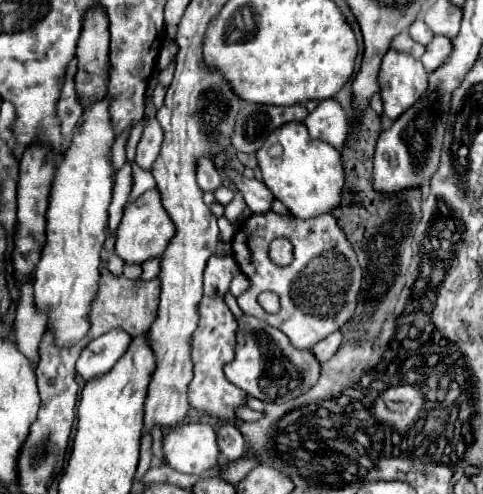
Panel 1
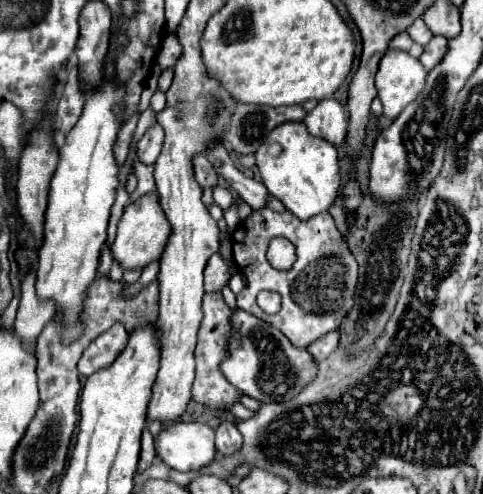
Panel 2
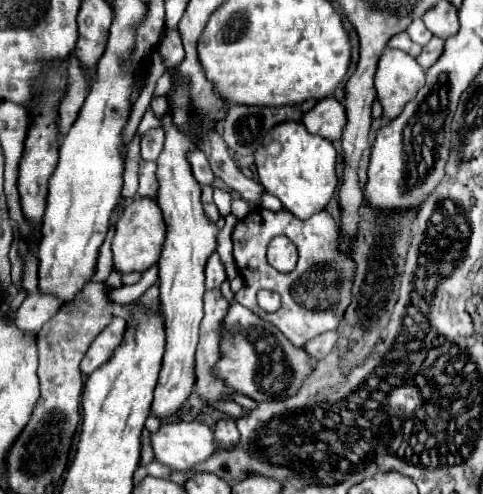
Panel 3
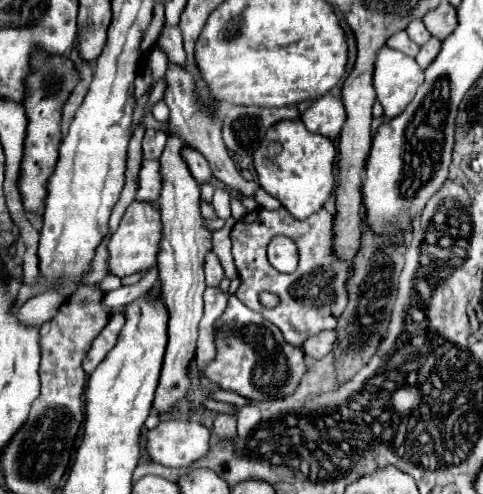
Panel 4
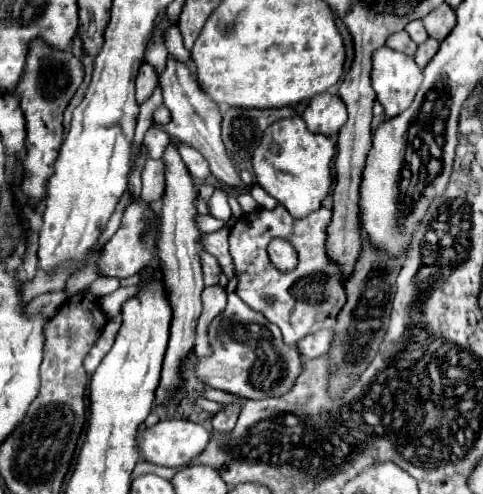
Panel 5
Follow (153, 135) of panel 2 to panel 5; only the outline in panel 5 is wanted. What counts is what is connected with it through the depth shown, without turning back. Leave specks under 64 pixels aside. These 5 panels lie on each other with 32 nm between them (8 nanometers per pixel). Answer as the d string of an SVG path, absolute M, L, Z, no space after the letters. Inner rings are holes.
M152 126L152 128L146 132L146 136L144 136L144 144L146 144L146 148L148 148L150 158L162 158L164 150L166 150L168 144L170 144L170 136L168 136L166 132L162 132L160 128L154 128L154 126Z

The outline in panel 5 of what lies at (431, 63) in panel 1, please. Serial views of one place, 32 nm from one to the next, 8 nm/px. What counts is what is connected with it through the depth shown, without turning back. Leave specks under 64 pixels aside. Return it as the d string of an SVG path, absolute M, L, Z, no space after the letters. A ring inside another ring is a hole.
M428 38L424 44L420 44L418 50L416 50L416 54L414 54L416 64L418 64L420 68L424 68L424 66L432 60L432 56L438 52L438 46L440 46L440 42L434 40L434 38Z

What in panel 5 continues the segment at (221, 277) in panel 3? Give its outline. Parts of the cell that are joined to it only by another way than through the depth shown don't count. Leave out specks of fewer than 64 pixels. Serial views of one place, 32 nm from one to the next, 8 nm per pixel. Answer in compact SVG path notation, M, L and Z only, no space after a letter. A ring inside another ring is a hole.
M202 252L202 254L200 254L200 264L202 264L202 274L204 274L204 284L206 284L206 286L218 284L218 274L220 274L218 260L216 260L212 254Z

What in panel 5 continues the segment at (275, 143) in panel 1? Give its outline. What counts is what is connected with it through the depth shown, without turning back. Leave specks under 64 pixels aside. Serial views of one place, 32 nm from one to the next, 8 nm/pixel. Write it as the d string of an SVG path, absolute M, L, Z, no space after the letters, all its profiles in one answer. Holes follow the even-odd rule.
M302 116L276 120L268 126L260 146L252 156L256 182L274 196L294 218L304 218L320 208L322 198L330 192L332 174L330 162L334 158L334 142L324 134L314 134L306 128Z

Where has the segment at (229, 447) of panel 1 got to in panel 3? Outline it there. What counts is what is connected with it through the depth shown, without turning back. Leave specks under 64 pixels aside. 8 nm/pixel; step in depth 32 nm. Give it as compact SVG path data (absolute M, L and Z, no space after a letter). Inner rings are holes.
M220 418L220 420L216 422L214 436L216 436L216 444L218 444L220 448L234 446L234 444L240 440L240 434L238 434L238 430L236 430L236 420L234 420L234 418Z

